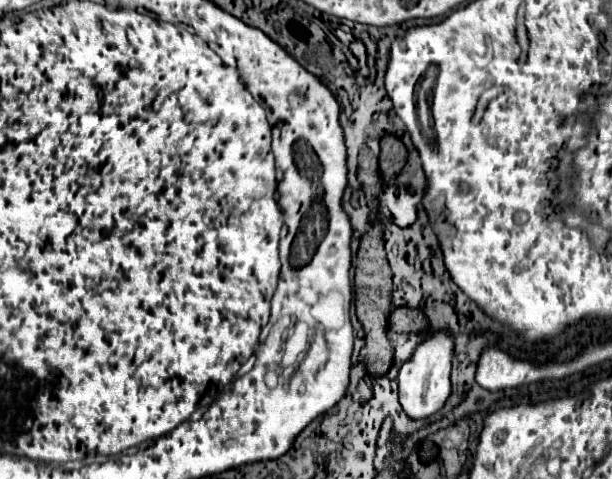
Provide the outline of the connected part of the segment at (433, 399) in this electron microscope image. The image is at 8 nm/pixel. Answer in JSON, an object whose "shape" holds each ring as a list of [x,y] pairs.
{"shape":[[[447,328],[431,330],[423,338],[423,342],[415,348],[413,356],[407,362],[403,362],[403,366],[401,366],[399,374],[397,374],[399,402],[401,402],[403,410],[413,420],[427,418],[427,416],[435,414],[445,404],[445,400],[449,398],[449,394],[451,394],[449,372],[451,372],[453,348],[455,348],[455,340],[453,340],[453,334]]]}

